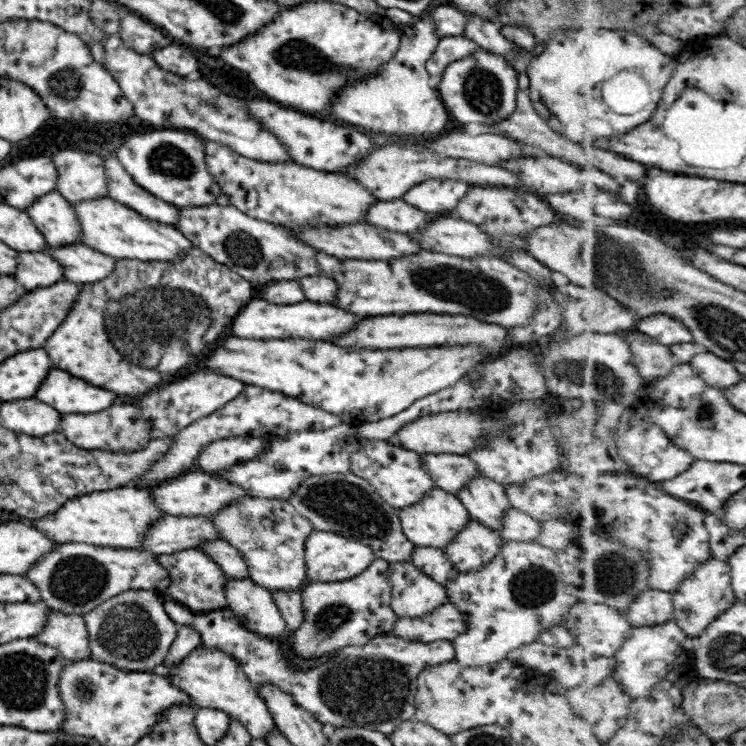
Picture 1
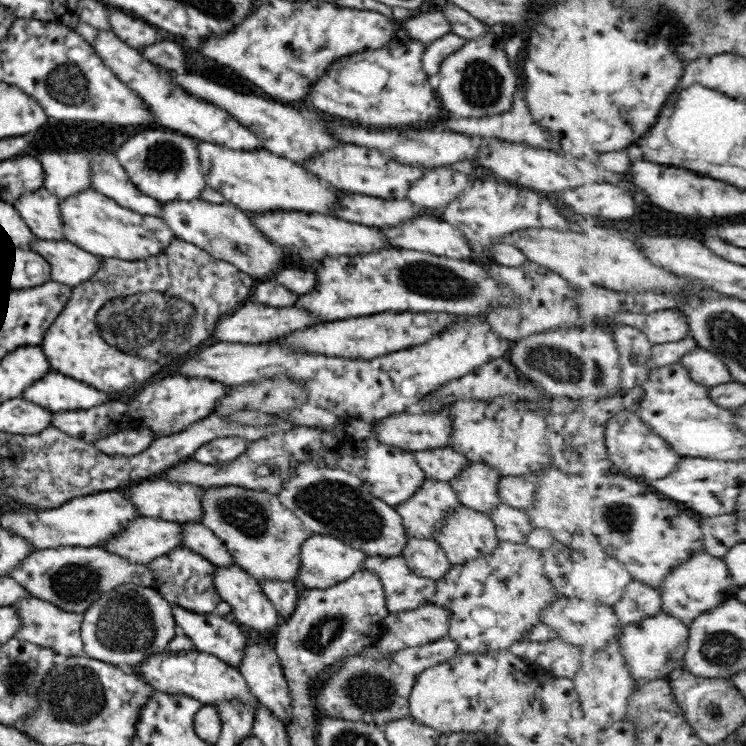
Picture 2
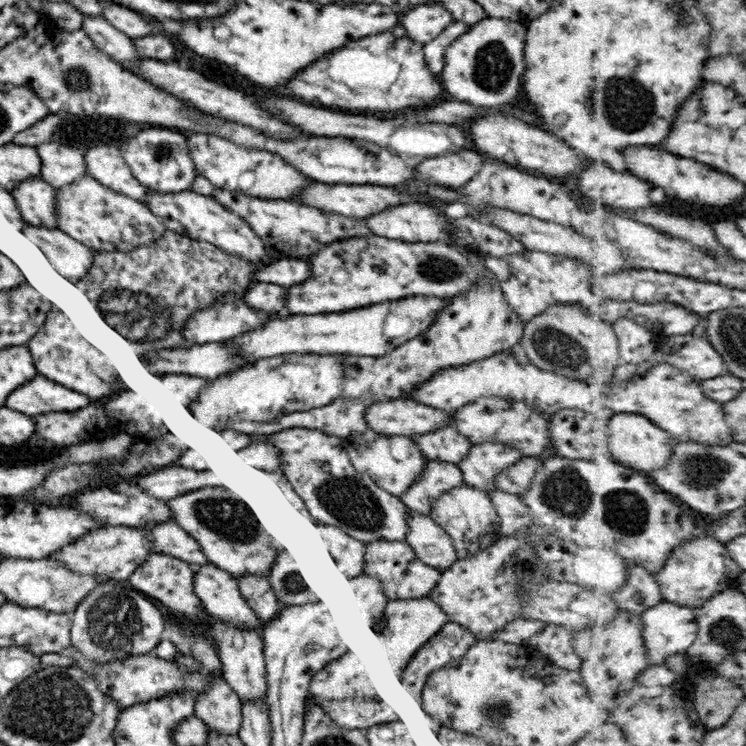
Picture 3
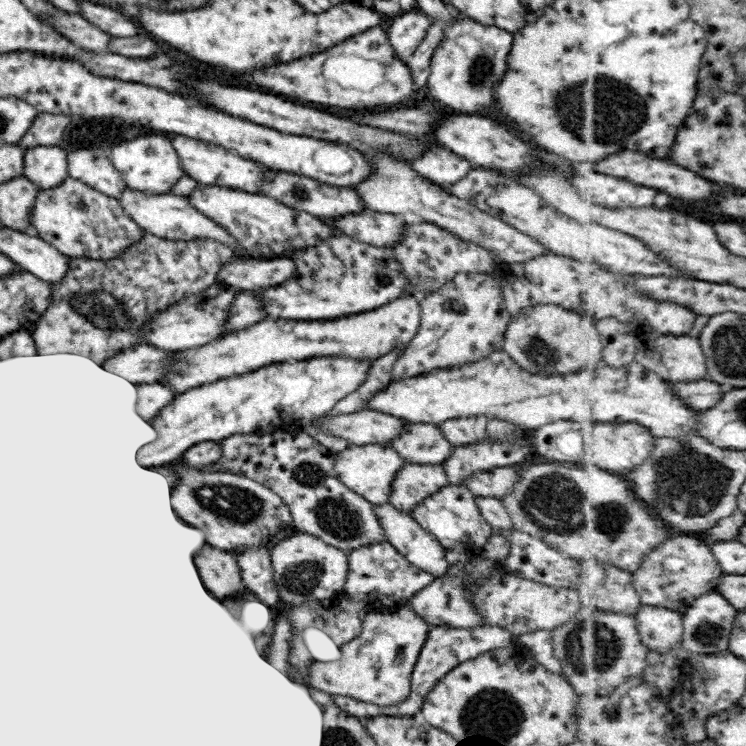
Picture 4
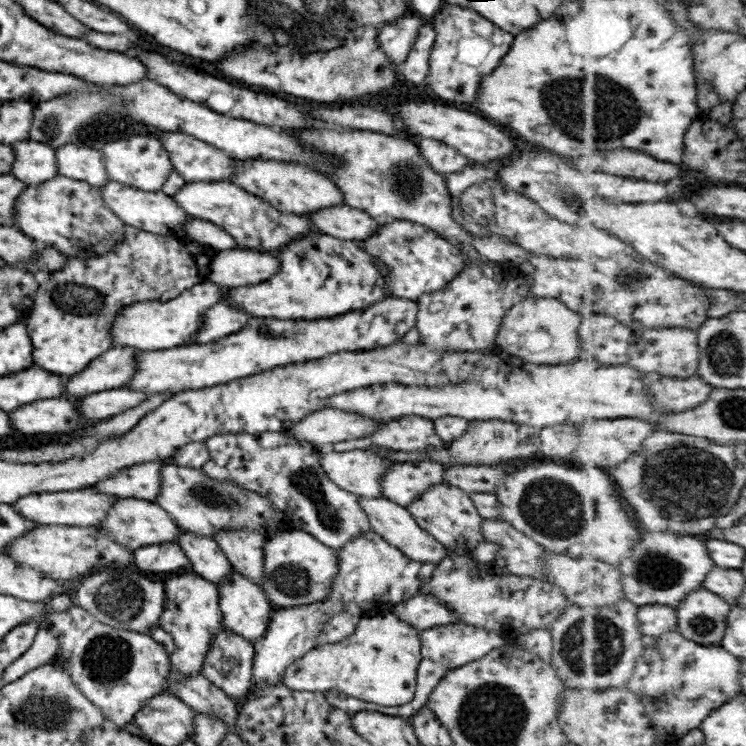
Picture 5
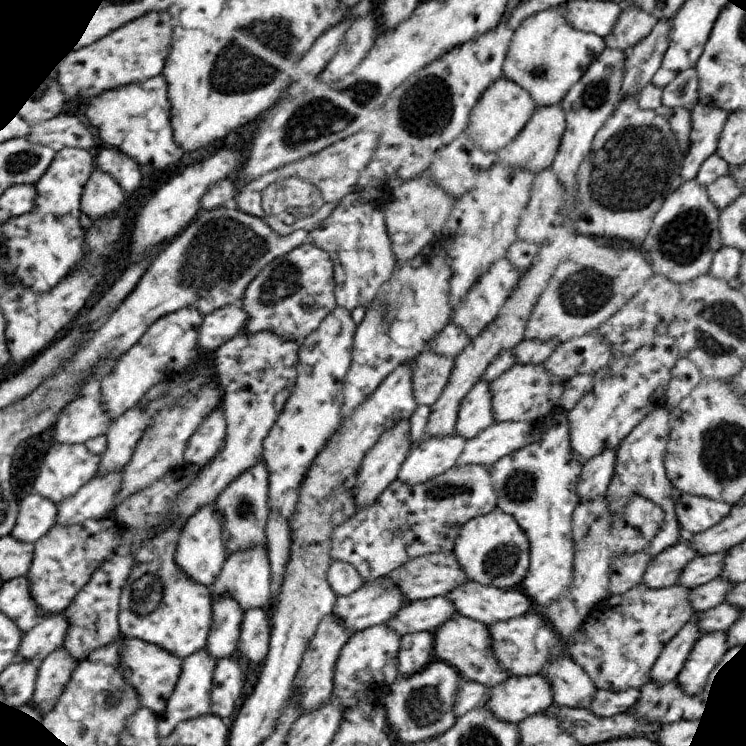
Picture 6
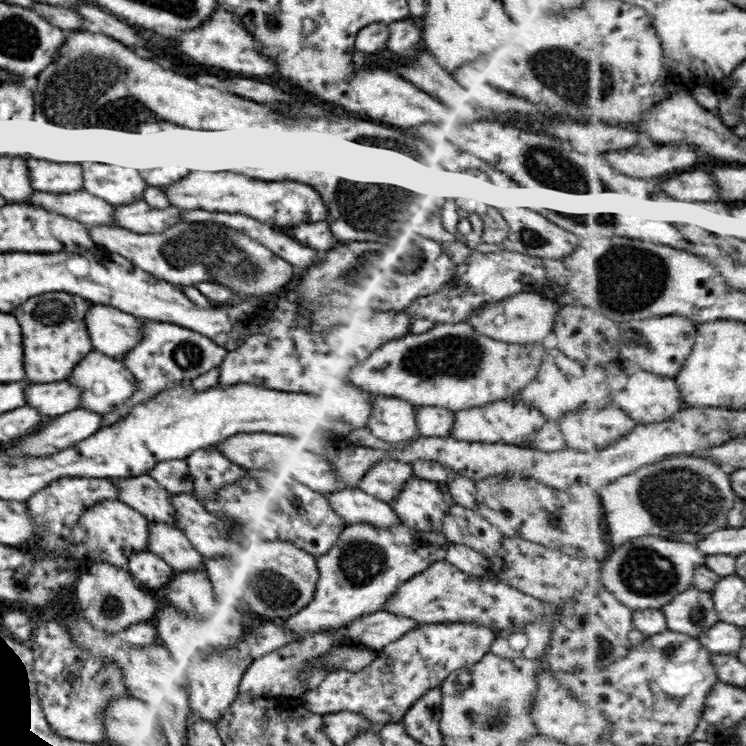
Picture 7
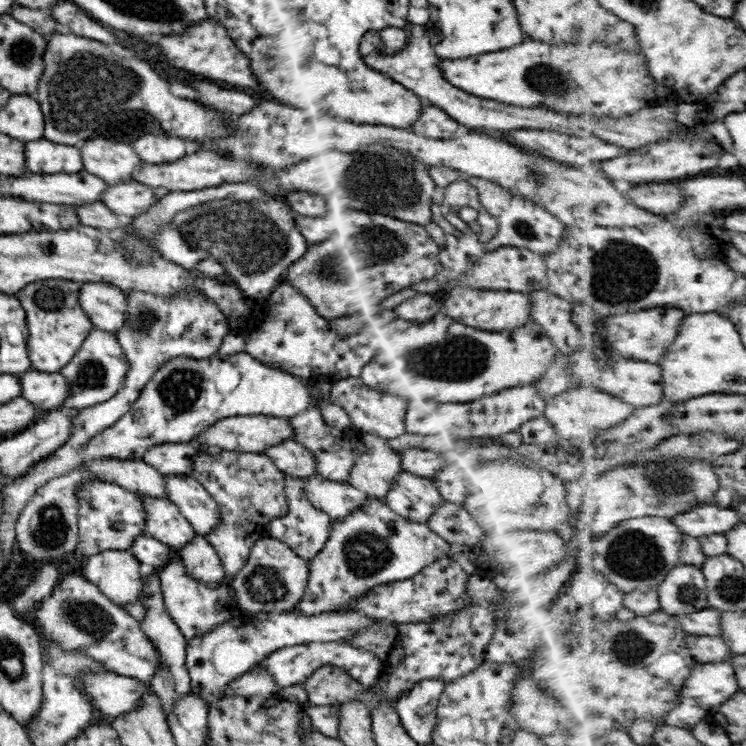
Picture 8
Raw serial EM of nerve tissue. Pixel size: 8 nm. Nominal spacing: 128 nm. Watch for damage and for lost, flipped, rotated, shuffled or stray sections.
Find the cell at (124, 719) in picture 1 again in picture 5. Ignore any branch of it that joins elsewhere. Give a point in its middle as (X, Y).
(34, 727)

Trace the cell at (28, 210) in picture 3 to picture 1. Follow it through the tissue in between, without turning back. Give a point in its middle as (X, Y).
(53, 216)

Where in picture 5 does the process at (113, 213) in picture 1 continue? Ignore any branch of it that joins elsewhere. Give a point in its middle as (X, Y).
(67, 216)

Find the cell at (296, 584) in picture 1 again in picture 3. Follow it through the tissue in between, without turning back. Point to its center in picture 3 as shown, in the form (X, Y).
(238, 534)

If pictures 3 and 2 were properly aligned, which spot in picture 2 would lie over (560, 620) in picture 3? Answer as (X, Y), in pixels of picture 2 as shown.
(552, 626)

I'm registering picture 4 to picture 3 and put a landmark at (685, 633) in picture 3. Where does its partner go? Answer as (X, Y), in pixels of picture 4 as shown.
(675, 641)

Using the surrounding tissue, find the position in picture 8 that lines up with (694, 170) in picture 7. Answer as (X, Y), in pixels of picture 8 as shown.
(687, 182)

